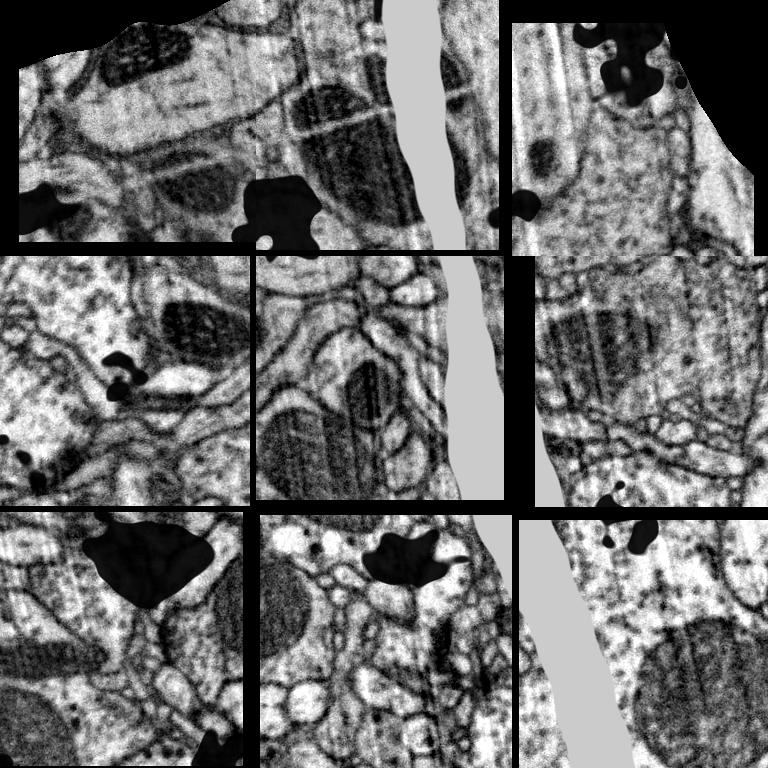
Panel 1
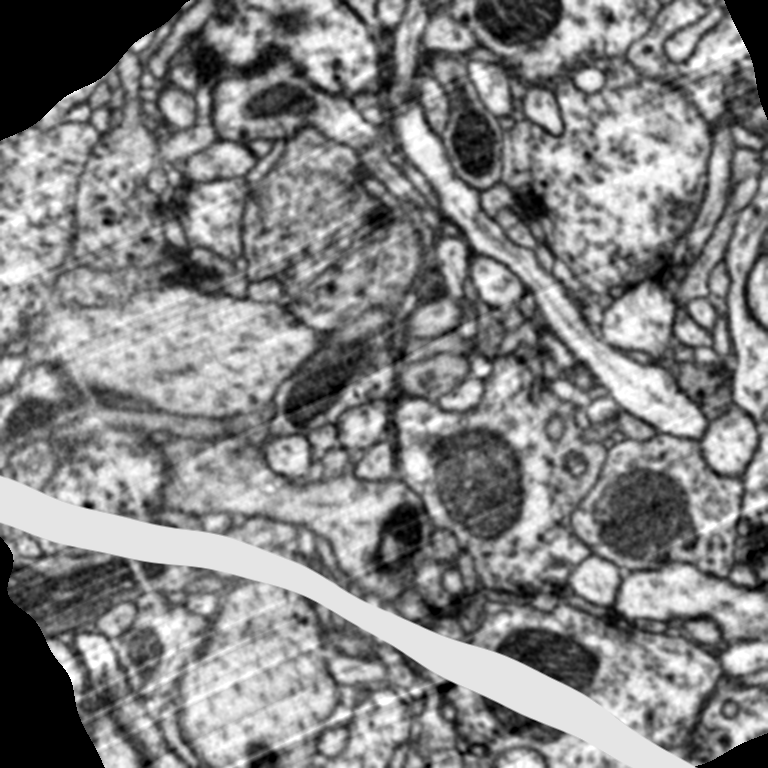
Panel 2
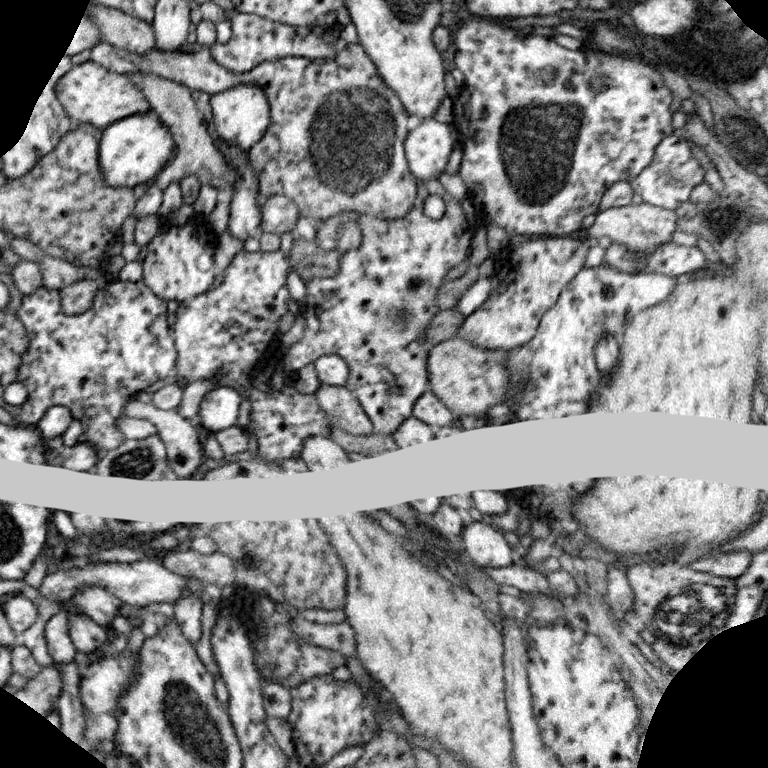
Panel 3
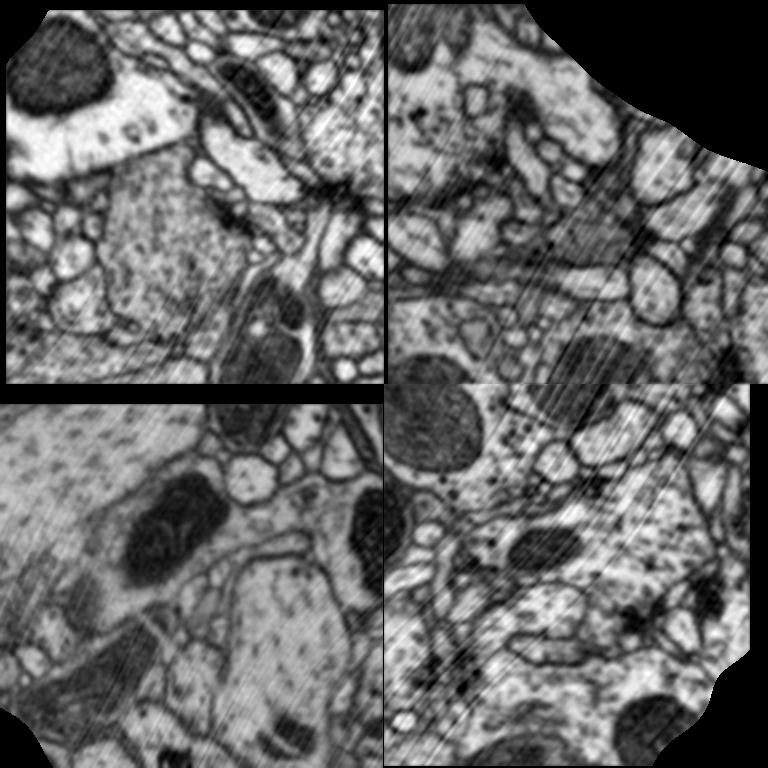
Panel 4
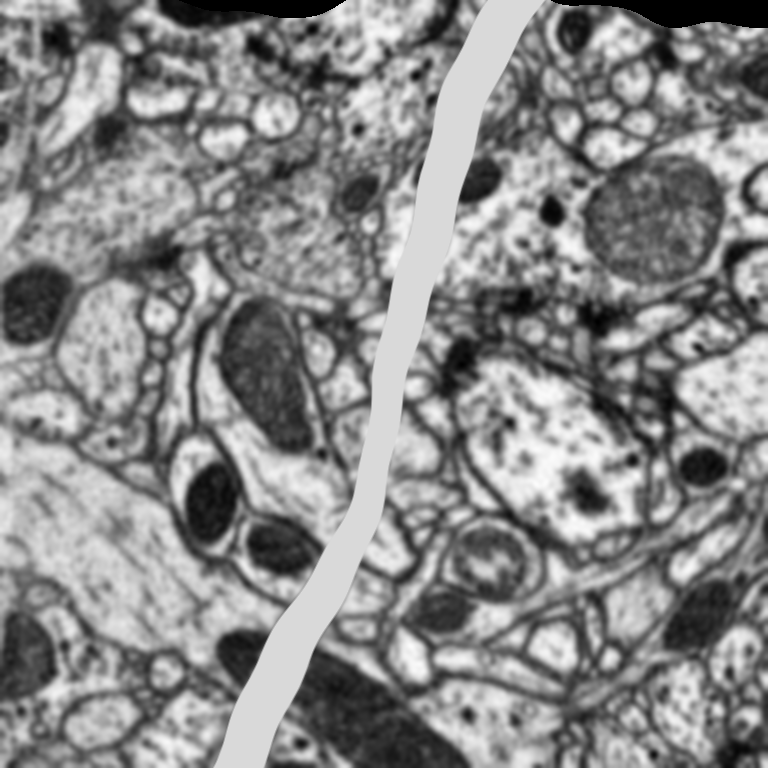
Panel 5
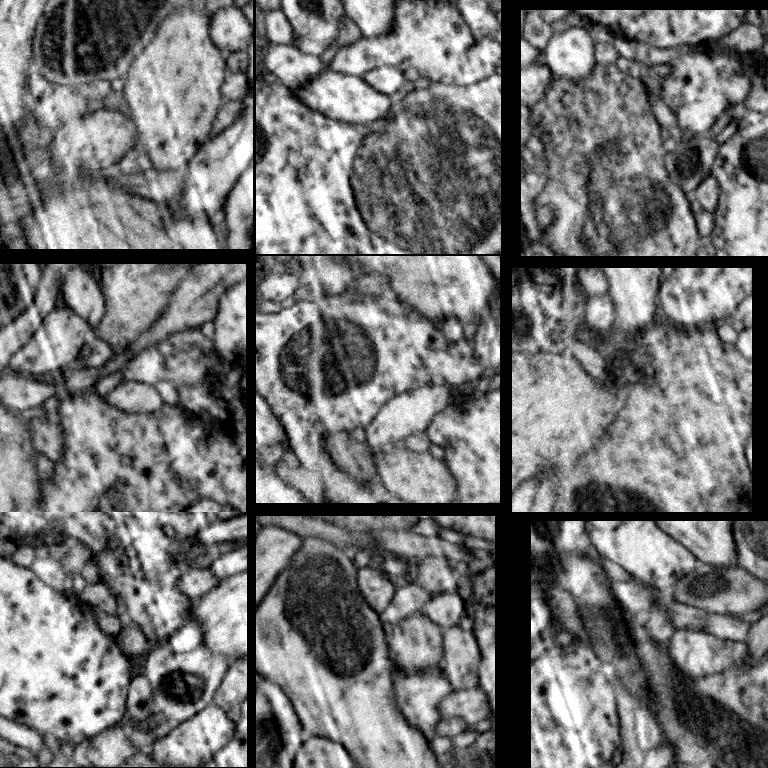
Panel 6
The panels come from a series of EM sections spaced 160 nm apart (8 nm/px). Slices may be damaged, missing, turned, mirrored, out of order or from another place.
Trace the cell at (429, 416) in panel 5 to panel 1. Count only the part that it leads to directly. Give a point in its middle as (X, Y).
(393, 602)

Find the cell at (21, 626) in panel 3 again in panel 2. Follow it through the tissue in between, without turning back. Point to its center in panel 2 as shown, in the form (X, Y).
(652, 393)

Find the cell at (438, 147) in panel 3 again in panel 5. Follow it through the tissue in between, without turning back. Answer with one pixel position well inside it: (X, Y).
(271, 553)

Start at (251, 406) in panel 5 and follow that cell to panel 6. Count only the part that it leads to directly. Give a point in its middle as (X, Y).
(316, 637)

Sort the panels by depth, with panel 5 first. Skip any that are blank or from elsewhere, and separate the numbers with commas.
5, 6, 1, 4, 2, 3

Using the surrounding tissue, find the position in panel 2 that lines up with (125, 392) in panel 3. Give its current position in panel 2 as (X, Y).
(555, 195)

